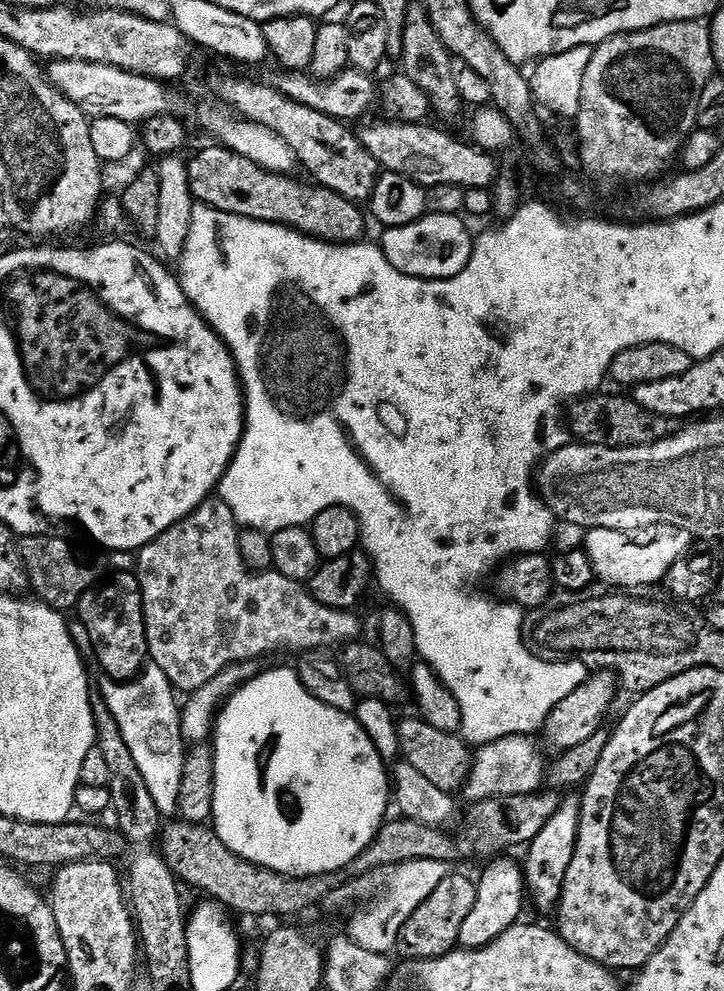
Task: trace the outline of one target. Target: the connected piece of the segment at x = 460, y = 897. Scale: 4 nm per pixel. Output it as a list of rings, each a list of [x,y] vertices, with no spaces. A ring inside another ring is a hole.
[[[449,874],[442,882],[438,882],[438,890],[410,914],[402,926],[402,930],[396,939],[395,951],[405,956],[405,961],[429,960],[430,958],[442,958],[446,954],[457,951],[462,934],[462,922],[474,910],[476,901],[477,881],[468,876],[456,876]]]

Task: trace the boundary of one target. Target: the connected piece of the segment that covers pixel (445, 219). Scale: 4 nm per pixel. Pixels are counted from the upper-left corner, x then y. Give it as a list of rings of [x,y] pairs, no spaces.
[[[426,214],[421,220],[416,220],[406,226],[384,228],[382,247],[390,266],[394,266],[402,274],[417,276],[420,280],[449,280],[460,273],[470,262],[472,257],[473,233],[464,232],[463,219],[450,218],[446,214],[433,216]]]

